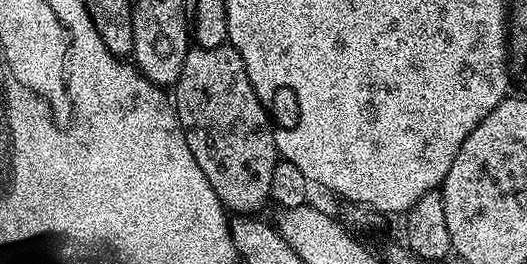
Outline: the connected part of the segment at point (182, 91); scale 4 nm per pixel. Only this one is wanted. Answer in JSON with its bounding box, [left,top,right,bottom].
[174,44,278,215]

